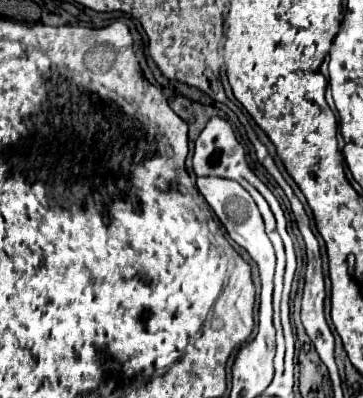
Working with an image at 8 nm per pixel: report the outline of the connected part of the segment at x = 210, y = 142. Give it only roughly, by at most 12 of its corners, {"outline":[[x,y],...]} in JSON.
{"outline":[[211,118],[193,154],[197,176],[245,182],[245,150],[231,124]]}

